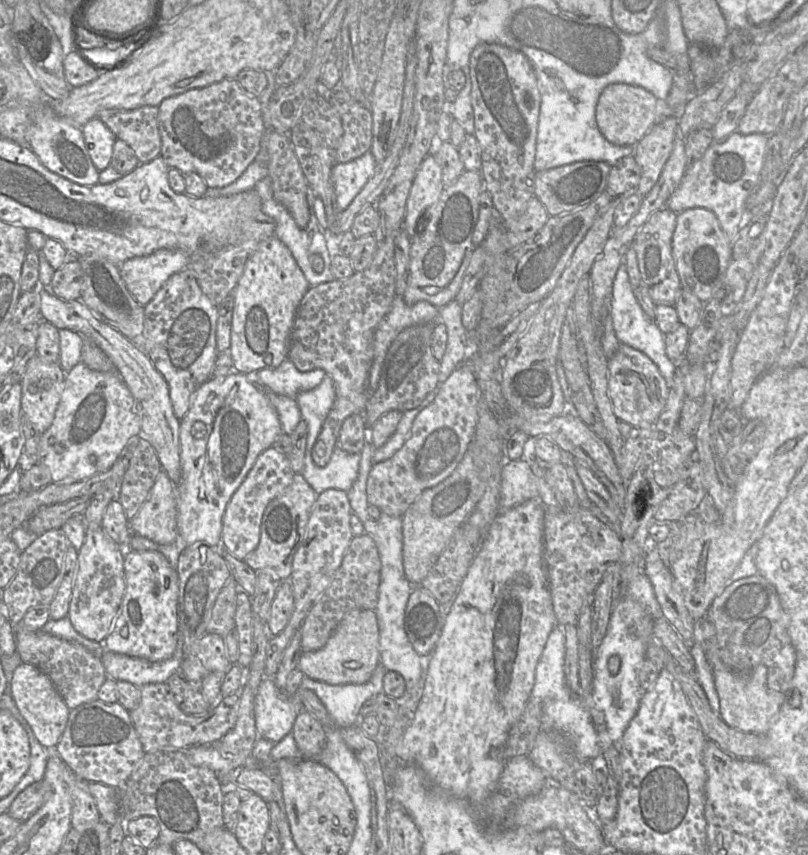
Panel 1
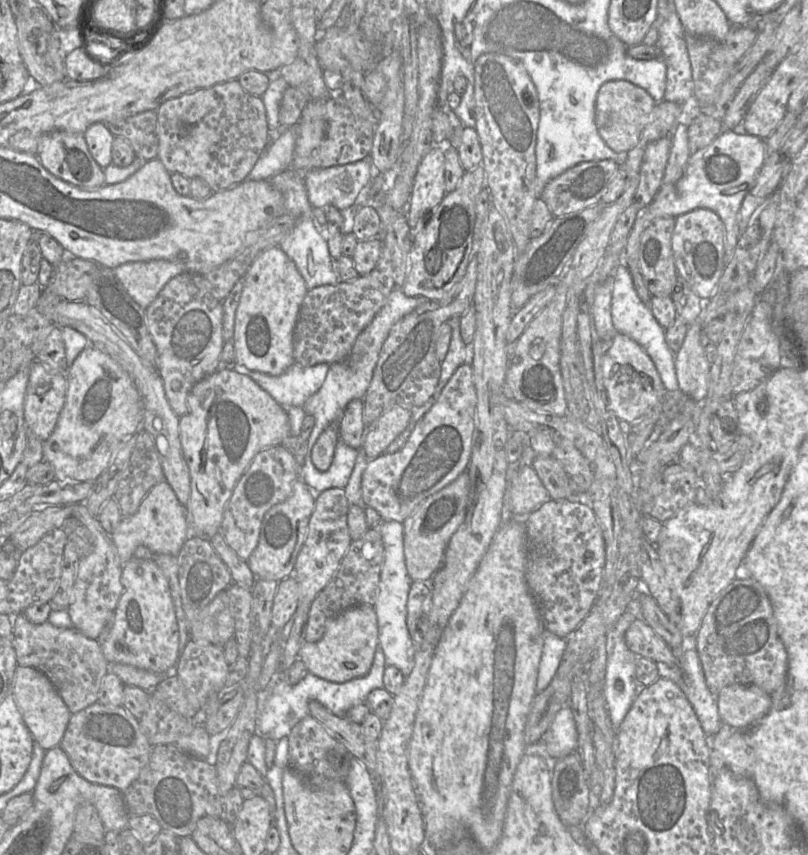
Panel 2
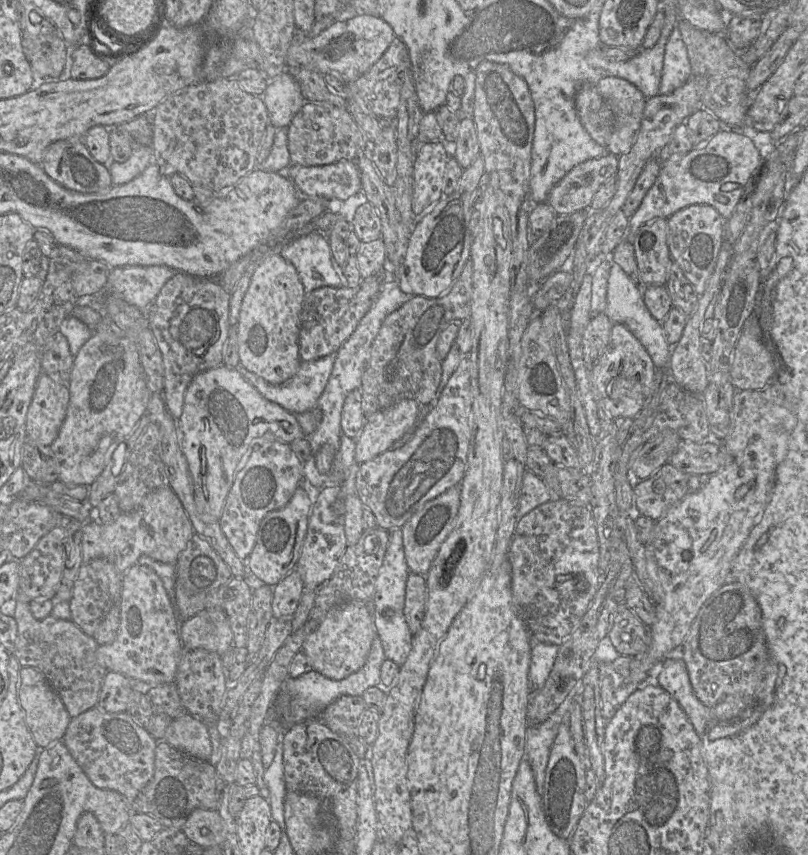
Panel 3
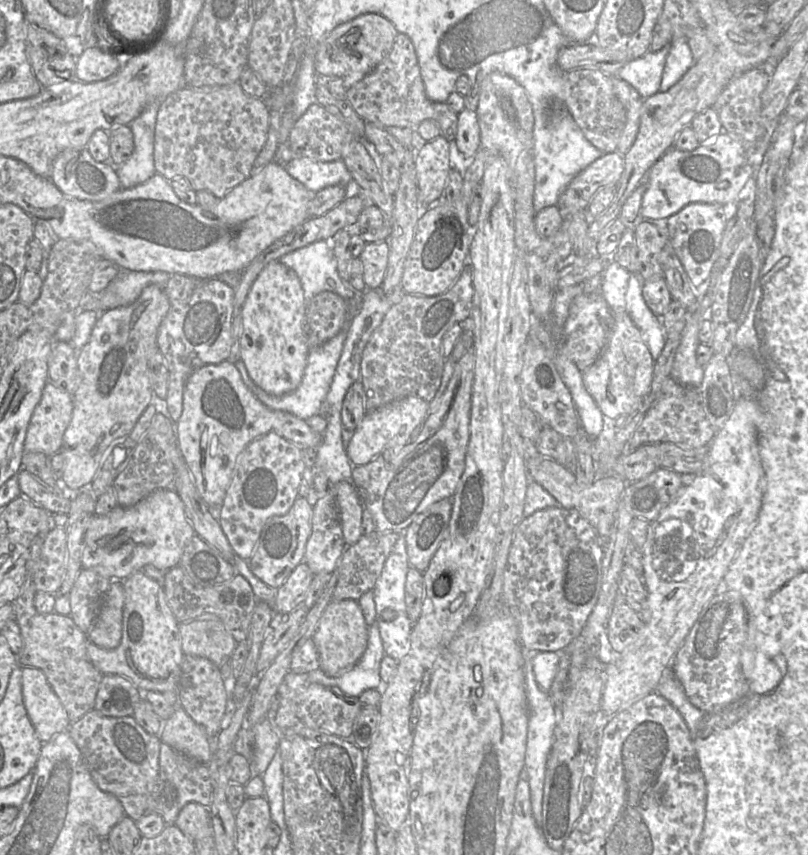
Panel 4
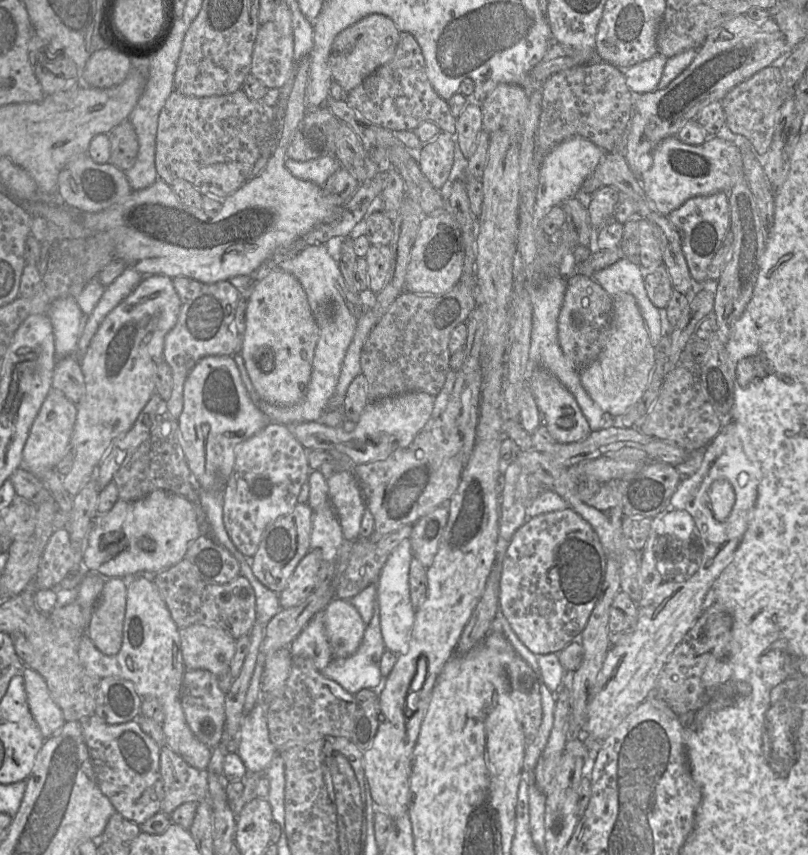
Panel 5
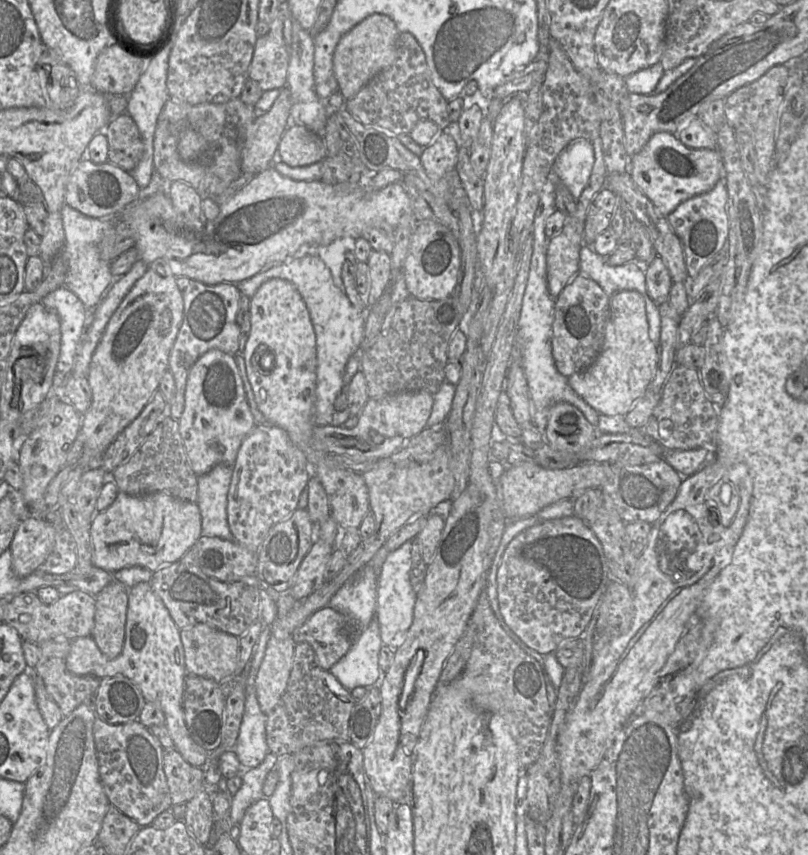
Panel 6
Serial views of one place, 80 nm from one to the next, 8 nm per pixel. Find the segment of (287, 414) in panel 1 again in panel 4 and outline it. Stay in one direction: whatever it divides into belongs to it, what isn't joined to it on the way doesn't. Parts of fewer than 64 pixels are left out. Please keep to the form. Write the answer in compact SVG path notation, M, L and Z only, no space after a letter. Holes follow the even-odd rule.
M347 325L336 336L321 344L320 346L311 349L308 356L307 365L305 367L304 374L299 386L295 390L281 396L268 394L259 386L257 386L250 378L245 364L241 359L239 359L234 364L239 370L246 386L264 405L274 410L291 413L302 420L306 420L313 415L318 415L321 405L326 399L346 337Z

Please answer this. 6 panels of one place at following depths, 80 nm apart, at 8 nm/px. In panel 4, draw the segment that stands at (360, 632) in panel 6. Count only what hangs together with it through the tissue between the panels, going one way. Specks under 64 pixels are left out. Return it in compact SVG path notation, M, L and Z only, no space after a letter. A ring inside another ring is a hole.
M376 623L368 628L368 641L365 652L359 661L341 676L331 677L320 668L308 672L310 681L324 686L338 687L348 696L359 697L367 689L376 689L380 683L380 663L384 649Z

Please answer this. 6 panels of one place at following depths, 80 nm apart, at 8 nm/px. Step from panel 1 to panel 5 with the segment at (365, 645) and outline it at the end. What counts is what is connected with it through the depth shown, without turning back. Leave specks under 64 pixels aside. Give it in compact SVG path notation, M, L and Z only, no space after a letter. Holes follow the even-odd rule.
M337 597L324 609L324 626L333 659L353 655L361 644L366 628L350 601Z

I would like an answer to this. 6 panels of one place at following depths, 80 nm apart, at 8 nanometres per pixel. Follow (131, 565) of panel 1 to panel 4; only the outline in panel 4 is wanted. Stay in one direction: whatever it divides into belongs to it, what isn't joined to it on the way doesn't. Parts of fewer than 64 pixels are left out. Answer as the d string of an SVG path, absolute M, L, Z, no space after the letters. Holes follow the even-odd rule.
M141 570L121 580L124 589L124 607L122 621L122 638L118 647L107 650L95 645L89 640L87 655L103 675L118 674L129 679L140 691L177 692L181 674L183 651L179 623L169 608L163 587Z

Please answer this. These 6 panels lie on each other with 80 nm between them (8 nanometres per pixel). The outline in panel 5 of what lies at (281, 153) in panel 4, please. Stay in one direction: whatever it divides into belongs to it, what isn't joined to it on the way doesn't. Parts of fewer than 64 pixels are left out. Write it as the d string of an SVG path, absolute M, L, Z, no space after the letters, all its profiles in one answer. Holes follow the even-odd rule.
M325 154L305 162L286 158L284 165L294 177L310 181L318 186L323 186L328 178L342 167L334 156Z

